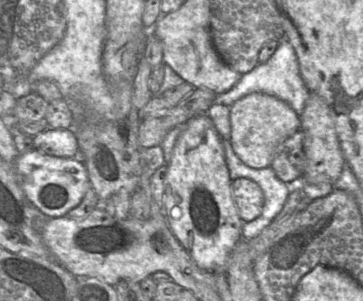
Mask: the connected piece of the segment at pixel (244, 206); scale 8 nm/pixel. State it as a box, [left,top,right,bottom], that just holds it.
[231,178,264,222]

